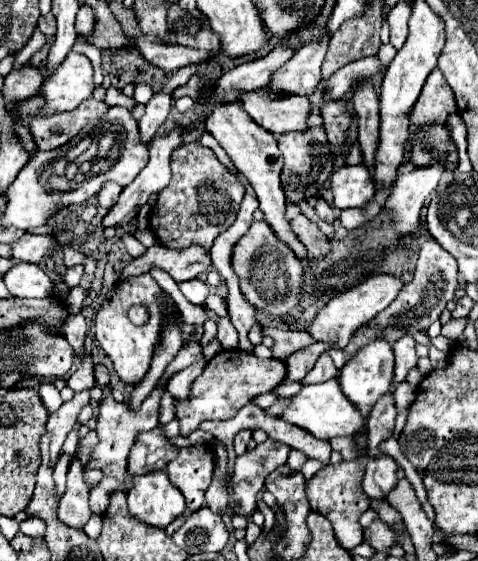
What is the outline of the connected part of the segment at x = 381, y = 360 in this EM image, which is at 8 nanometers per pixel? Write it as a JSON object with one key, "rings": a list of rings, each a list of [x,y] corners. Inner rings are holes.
{"rings":[[[376,340],[364,348],[360,348],[360,352],[356,356],[352,356],[346,366],[340,370],[338,376],[340,384],[342,384],[342,392],[364,412],[364,416],[368,414],[368,410],[376,404],[376,400],[380,396],[384,396],[392,382],[394,382],[394,352],[392,346],[384,344],[384,340]]]}

